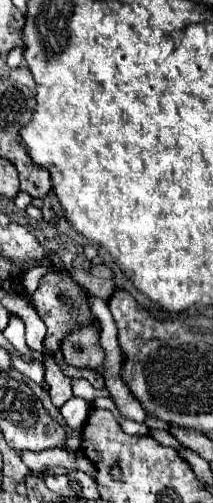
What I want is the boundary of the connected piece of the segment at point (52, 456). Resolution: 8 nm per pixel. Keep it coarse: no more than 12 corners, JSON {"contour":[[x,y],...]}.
{"contour":[[64,449],[24,451],[24,465],[44,475],[50,467],[80,469],[88,475],[96,467],[84,453],[76,457]]}

